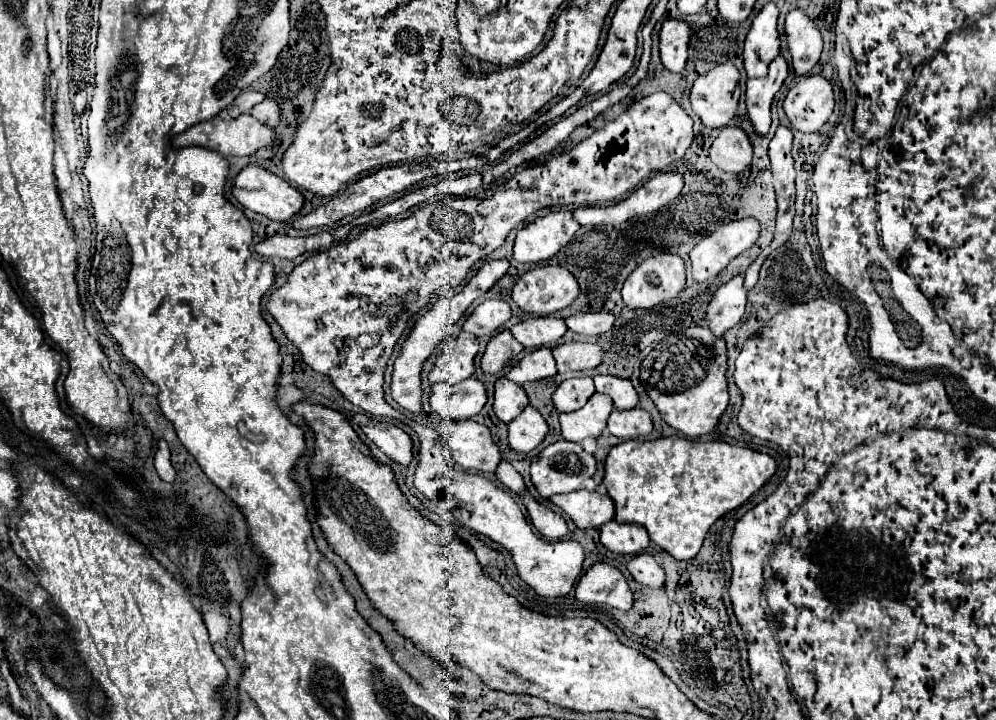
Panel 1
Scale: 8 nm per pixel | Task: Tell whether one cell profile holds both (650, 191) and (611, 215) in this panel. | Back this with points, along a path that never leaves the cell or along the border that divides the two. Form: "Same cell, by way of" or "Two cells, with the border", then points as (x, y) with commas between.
Same cell, by way of (634, 203)

